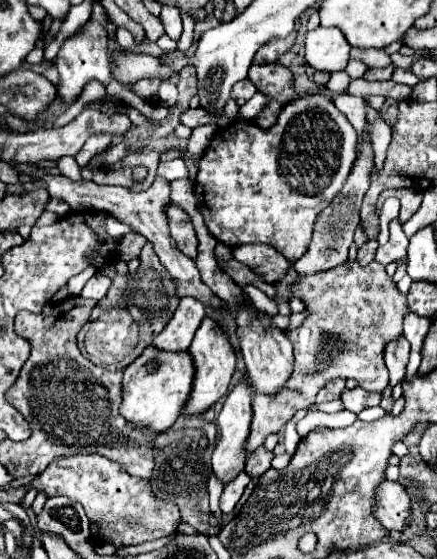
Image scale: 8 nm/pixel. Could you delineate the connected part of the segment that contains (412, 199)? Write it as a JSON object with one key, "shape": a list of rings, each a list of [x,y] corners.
{"shape":[[[388,189],[381,193],[377,201],[376,213],[380,213],[384,198],[397,197],[401,201],[401,211],[399,211],[399,223],[405,223],[421,205],[421,191],[411,191],[411,189]]]}

